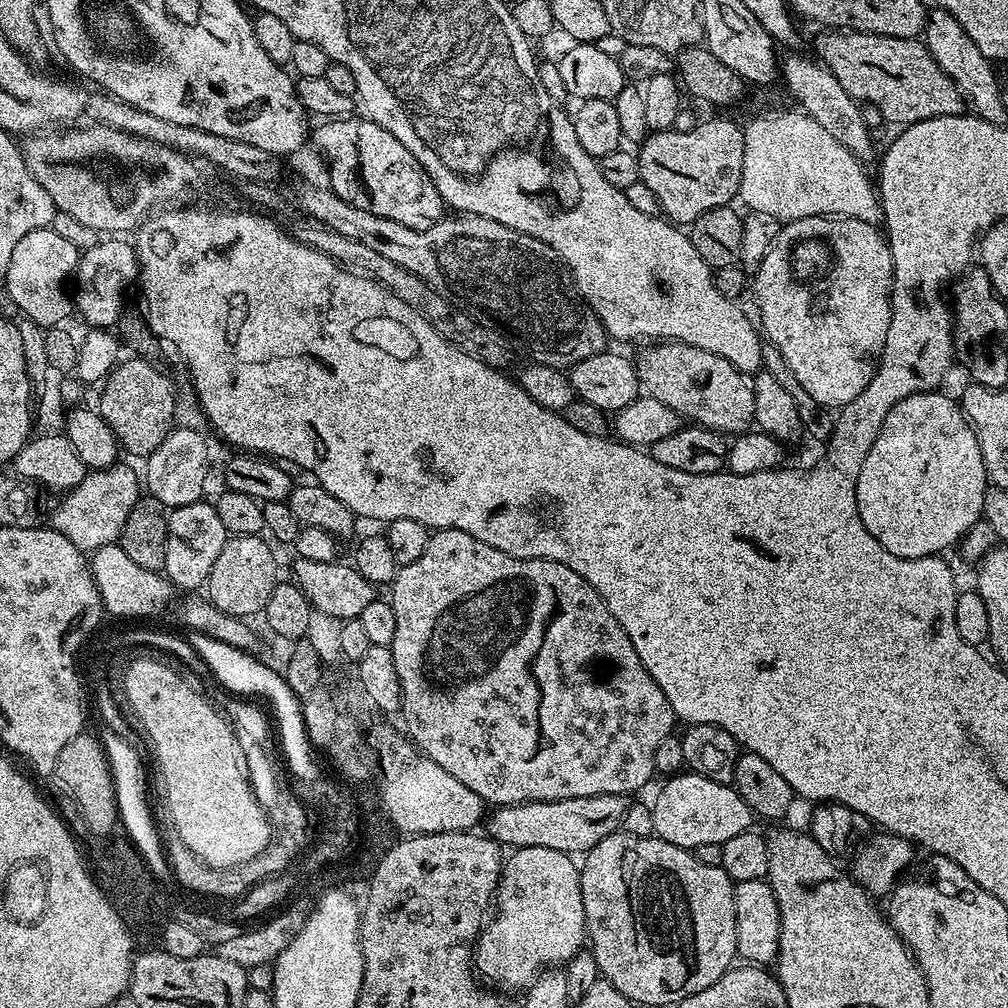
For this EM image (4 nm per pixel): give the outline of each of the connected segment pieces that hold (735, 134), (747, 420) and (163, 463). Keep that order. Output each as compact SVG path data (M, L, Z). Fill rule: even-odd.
M708 120L697 123L696 128L685 133L673 130L645 135L644 145L638 148L640 157L640 182L657 195L660 211L669 221L680 226L691 225L706 210L722 208L737 199L742 178L744 157L744 129L732 120Z
M681 340L652 342L641 348L644 349L634 356L634 363L641 389L647 395L658 398L658 402L670 406L670 410L674 410L685 421L702 428L711 428L714 432L743 434L753 427L755 387L750 383L749 377L730 362L726 362L726 358L710 354L710 350L702 350L698 346L684 344Z
M175 427L169 432L161 446L146 458L144 486L165 508L171 510L178 506L192 505L203 499L204 488L210 470L210 452L205 438L192 428Z

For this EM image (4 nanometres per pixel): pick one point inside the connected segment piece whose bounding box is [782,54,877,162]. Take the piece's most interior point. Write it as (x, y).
(821, 96)

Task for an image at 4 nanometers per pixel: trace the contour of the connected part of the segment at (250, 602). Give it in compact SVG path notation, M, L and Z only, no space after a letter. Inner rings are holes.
M263 535L232 536L226 546L222 546L222 554L214 561L214 570L210 570L206 585L206 598L219 612L241 618L263 613L278 583L276 556L271 547L273 545Z

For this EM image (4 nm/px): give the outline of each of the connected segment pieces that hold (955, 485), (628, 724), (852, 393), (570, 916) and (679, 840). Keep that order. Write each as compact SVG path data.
M943 391L915 392L902 398L886 414L862 474L858 474L856 497L862 526L890 550L890 554L906 558L922 558L944 554L948 547L959 545L971 528L982 519L984 493L990 483L984 469L980 440L975 428L964 415L961 405Z
M437 528L429 535L426 550L422 550L422 558L414 558L414 562L403 565L397 571L396 579L390 585L390 591L392 591L390 603L394 610L394 638L390 647L394 654L394 670L398 670L398 682L402 682L402 712L403 715L408 715L409 720L407 735L410 737L411 743L415 744L425 756L438 762L438 766L442 766L442 770L446 770L446 774L454 774L454 778L458 778L458 782L462 782L462 786L470 786L470 790L474 790L474 794L481 796L489 805L558 802L566 798L586 798L598 794L628 796L633 794L632 792L638 791L639 788L646 787L651 782L652 775L657 775L655 751L658 750L660 742L673 735L674 728L672 727L677 727L678 721L674 710L670 706L666 694L662 694L658 682L654 682L654 678L650 678L646 666L642 666L642 658L638 658L638 650L634 650L626 630L620 625L618 618L614 618L614 614L610 614L610 610L604 599L598 594L598 590L594 590L594 586L590 586L590 582L586 582L586 578L574 574L574 570L570 570L570 566L562 566L562 562L554 562L553 560L514 558L494 546L486 546L486 542L478 542L478 538L474 538L474 534L466 534L466 530Z
M811 216L801 220L789 220L781 227L778 238L774 242L774 246L770 246L766 258L762 258L760 268L754 273L754 280L756 280L756 304L760 307L759 327L762 329L767 343L773 344L782 354L782 358L786 358L786 366L790 366L790 370L794 370L794 378L798 378L798 382L802 382L806 394L810 394L810 398L814 398L814 402L818 402L829 410L839 410L850 402L854 402L854 398L858 398L858 394L862 394L862 390L866 390L870 378L874 378L877 363L884 352L886 330L890 330L892 255L881 229L874 225L867 225L866 222L846 220L835 216Z
M526 846L511 854L502 864L494 915L476 941L474 968L497 989L524 990L542 970L567 965L582 951L586 944L586 909L582 906L580 869L569 853Z
M691 770L673 775L664 782L656 801L650 804L654 814L654 833L661 840L694 850L707 844L725 844L734 838L734 834L742 834L753 827L754 813L732 784L719 784Z

